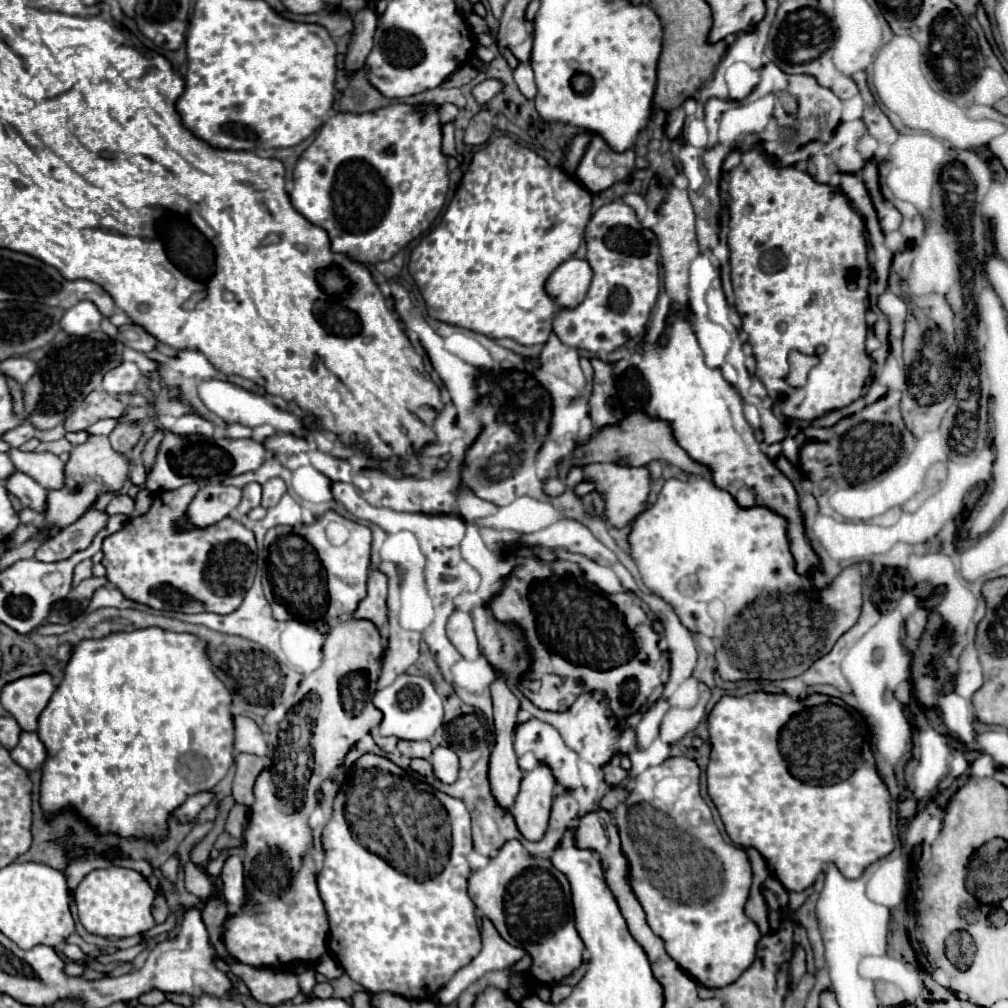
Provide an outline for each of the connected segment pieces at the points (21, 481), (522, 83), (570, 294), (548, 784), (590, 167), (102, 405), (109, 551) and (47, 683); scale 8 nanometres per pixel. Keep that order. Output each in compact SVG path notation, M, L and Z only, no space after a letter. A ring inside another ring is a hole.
M15 473L5 481L5 487L9 493L13 493L23 507L33 509L35 513L45 513L47 509L47 491L35 483L31 477L23 473Z
M519 63L519 67L513 71L513 79L525 99L533 99L533 93L537 91L533 83L533 69L529 63Z
M571 257L563 261L549 277L547 281L547 293L551 297L557 297L557 303L561 307L577 307L591 285L591 267L587 259Z
M545 763L525 773L521 779L521 787L513 805L513 817L519 831L529 841L539 841L545 835L553 789L555 777L551 775L551 769Z
M593 135L591 145L587 147L579 167L577 179L587 187L591 193L601 193L609 189L613 183L627 181L629 175L635 171L635 151L627 149L623 153L611 151L607 143L599 135Z
M97 393L85 397L85 401L65 419L67 431L83 431L101 419L117 419L123 413L123 403L109 393Z
M197 483L183 485L175 491L155 493L155 501L149 513L129 521L127 525L123 525L121 531L113 533L103 541L105 559L101 563L107 569L107 579L115 583L127 599L133 599L137 603L149 605L153 609L161 609L161 611L181 611L181 613L209 611L209 613L227 615L241 605L245 593L253 585L255 559L257 559L255 537L253 537L253 531L249 531L247 527L243 527L239 521L231 517L211 527L187 529L185 513L195 493L197 493Z
M47 673L23 677L5 685L1 693L1 705L17 719L23 731L35 731L37 717L49 703L53 691L53 679Z

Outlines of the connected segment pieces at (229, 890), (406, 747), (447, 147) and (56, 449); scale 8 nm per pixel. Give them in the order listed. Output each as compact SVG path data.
M233 855L225 861L223 871L223 893L229 905L235 909L243 909L247 905L247 887L245 887L245 875L243 875L243 861L241 857Z
M401 739L401 741L397 743L397 747L399 747L399 751L401 751L403 755L407 755L407 757L411 757L411 759L415 759L415 757L429 759L431 753L433 753L433 747L431 747L429 741L405 741L405 739Z
M453 123L443 125L443 153L455 155L455 143L453 143Z
M61 438L58 441L55 442L55 444L40 444L40 450L41 451L51 451L52 453L55 453L56 455L60 455L64 452L67 452L71 457L71 451L73 451L73 447L66 438Z

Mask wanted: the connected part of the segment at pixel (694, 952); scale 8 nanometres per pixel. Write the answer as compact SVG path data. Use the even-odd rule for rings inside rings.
M671 757L657 767L647 767L637 775L627 801L617 805L615 825L621 837L621 851L629 861L629 883L647 915L649 927L665 941L667 953L683 971L703 987L719 989L735 983L753 963L761 933L757 923L745 915L751 889L747 853L723 841L711 809L699 795L699 775L699 765L689 757ZM655 809L669 815L689 833L697 849L671 855L671 843L659 841L659 823L651 823L649 813L655 813Z

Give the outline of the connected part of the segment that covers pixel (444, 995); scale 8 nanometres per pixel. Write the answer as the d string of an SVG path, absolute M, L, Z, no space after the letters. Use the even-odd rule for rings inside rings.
M483 919L481 937L483 937L483 949L471 963L461 967L453 975L453 979L437 991L437 1003L447 1005L447 1003L455 1001L467 989L467 985L477 981L483 973L493 971L493 969L495 971L511 969L519 959L523 959L527 955L525 949L513 947L505 939L501 939L501 935L495 931L495 927L489 919Z

